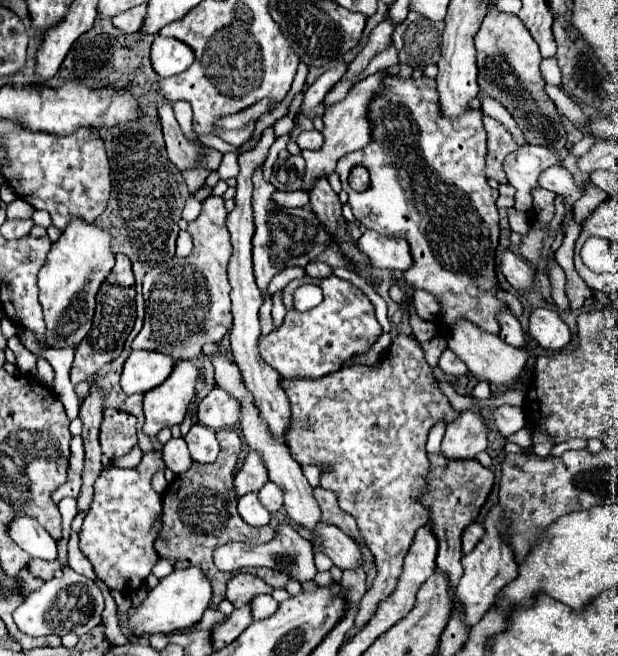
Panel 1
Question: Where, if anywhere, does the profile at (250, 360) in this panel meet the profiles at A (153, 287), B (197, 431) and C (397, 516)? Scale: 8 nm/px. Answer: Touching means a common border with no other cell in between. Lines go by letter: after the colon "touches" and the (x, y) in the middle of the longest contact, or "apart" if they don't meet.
A: touches (227, 270)
B: apart
C: touches (289, 408)

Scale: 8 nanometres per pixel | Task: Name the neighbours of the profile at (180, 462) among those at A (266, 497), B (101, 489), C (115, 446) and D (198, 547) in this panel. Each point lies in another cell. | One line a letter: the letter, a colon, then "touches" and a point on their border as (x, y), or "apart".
A: apart
B: touches (161, 459)
C: apart
D: touches (186, 470)

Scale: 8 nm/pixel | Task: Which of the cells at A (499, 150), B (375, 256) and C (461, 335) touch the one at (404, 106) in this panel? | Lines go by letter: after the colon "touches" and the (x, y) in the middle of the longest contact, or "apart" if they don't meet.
A: touches (486, 146)
B: touches (397, 237)
C: touches (472, 323)

